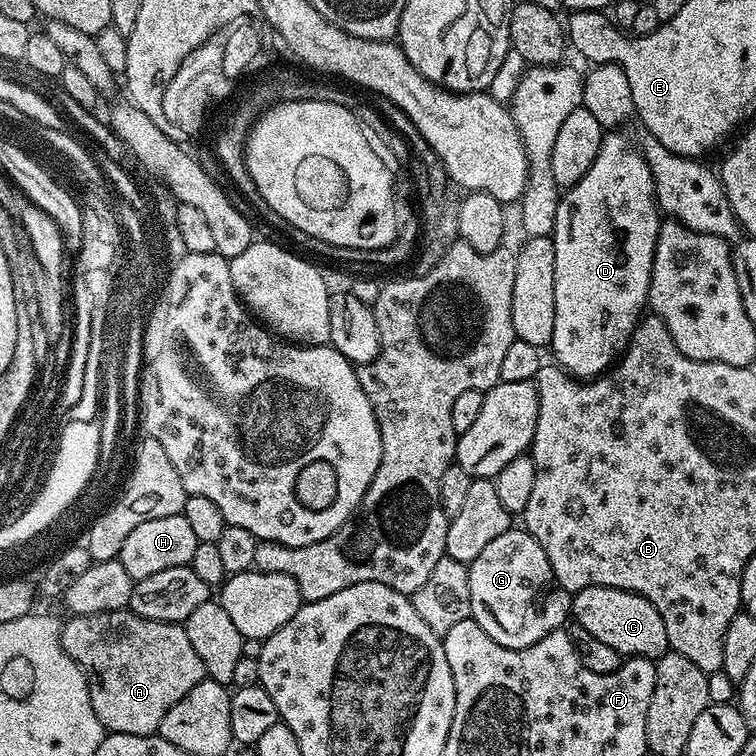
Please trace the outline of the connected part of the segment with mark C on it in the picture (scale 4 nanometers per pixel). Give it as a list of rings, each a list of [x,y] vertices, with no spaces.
[[[595,584],[575,593],[570,600],[570,616],[598,642],[606,642],[624,658],[647,658],[653,662],[669,651],[666,626],[648,600],[643,600],[635,592],[623,592],[621,588],[604,588]]]

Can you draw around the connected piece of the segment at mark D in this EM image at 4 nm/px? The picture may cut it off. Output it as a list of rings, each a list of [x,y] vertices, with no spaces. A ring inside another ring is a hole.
[[[612,134],[600,145],[600,153],[587,174],[580,179],[575,187],[569,189],[560,201],[556,224],[552,227],[552,241],[554,242],[554,334],[550,345],[551,351],[556,351],[555,363],[565,372],[576,378],[595,378],[605,370],[613,367],[614,361],[623,353],[632,338],[632,332],[640,323],[646,312],[650,278],[652,277],[652,263],[656,253],[656,243],[662,223],[662,212],[657,205],[656,193],[653,191],[651,170],[643,155],[628,144],[622,137]]]

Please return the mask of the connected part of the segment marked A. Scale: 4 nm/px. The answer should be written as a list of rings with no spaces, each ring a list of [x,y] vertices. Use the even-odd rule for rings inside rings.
[[[131,610],[69,615],[67,619],[60,629],[60,645],[87,676],[94,714],[98,714],[98,722],[109,733],[121,732],[134,736],[159,733],[160,723],[169,710],[206,679],[202,658],[198,658],[194,646],[190,646],[190,638],[186,638],[186,630],[180,624],[147,620]]]

